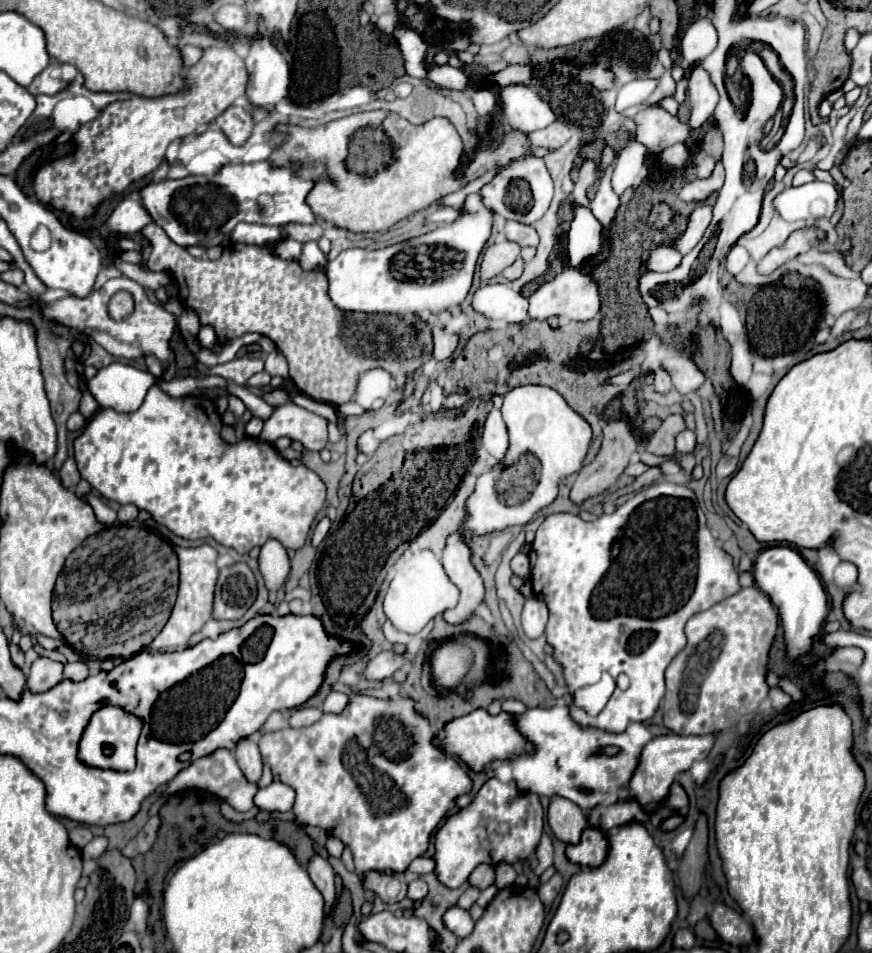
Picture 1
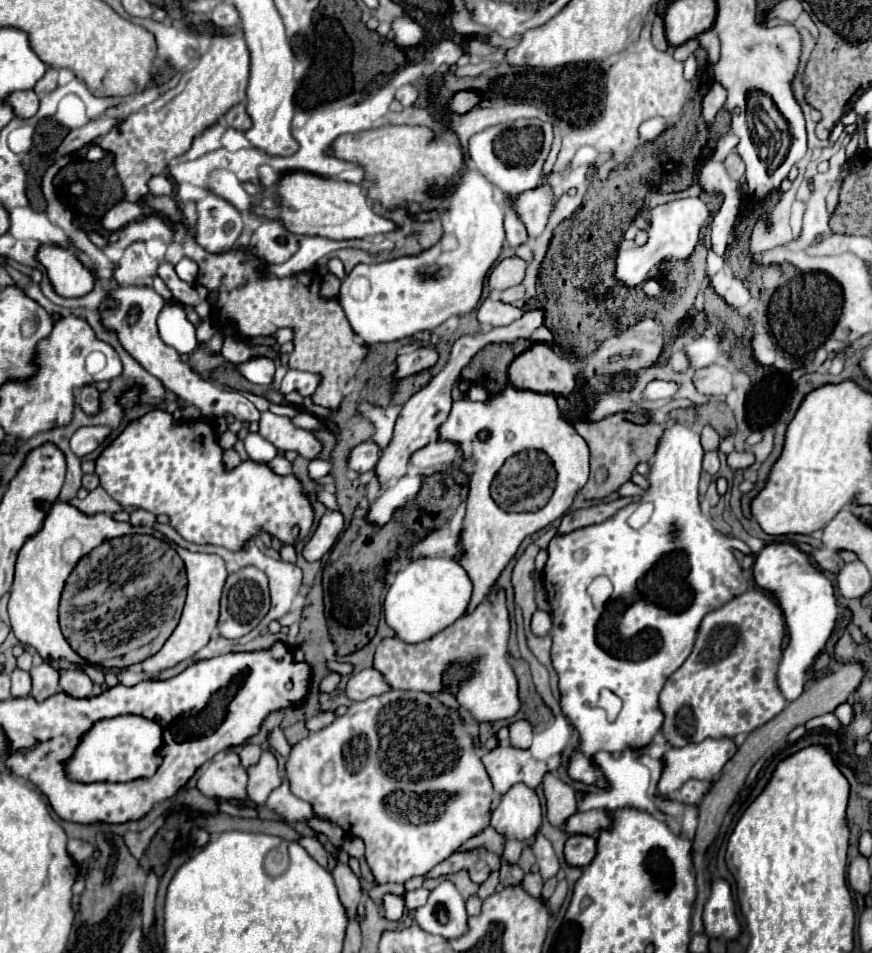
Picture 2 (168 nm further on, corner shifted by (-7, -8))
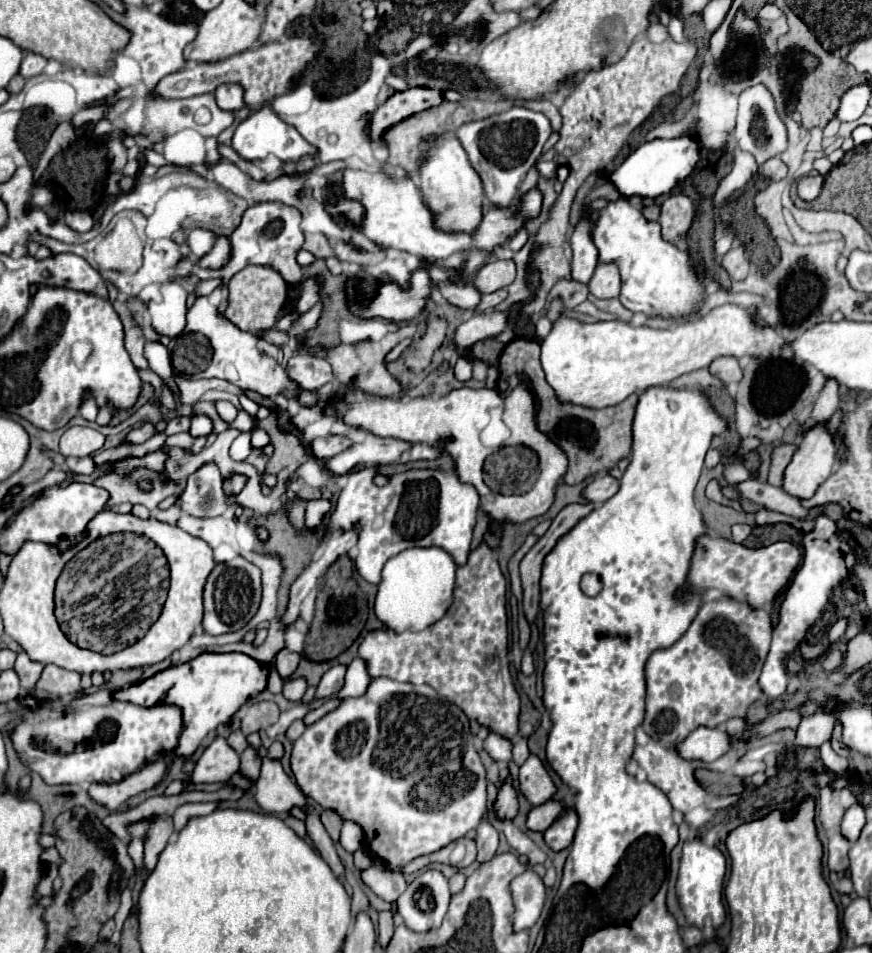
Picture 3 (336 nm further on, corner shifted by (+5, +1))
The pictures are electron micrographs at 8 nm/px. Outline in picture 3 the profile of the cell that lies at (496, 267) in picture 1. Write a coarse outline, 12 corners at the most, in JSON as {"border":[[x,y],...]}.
{"border":[[495,260],[477,272],[473,286],[491,294],[515,280],[513,260]]}

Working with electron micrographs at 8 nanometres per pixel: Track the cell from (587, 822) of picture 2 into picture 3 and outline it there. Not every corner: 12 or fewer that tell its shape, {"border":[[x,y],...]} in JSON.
{"border":[[555,800],[527,812],[527,828],[545,832],[565,806]]}

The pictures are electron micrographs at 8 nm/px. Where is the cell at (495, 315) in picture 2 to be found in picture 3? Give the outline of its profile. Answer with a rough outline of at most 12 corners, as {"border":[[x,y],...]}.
{"border":[[435,282],[449,304],[475,310],[481,294],[471,284]]}

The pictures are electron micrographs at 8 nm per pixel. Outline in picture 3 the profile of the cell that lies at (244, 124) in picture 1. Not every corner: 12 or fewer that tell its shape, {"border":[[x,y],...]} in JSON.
{"border":[[221,84],[215,90],[219,108],[239,112],[243,88]]}

